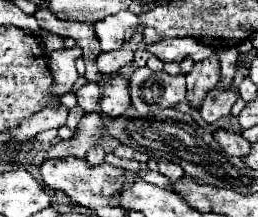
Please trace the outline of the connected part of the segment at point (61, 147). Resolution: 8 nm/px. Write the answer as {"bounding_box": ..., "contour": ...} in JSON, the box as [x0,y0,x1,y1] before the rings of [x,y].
{"bounding_box":[45,114,105,160],"contour":[[[85,114],[83,120],[79,122],[75,136],[49,146],[49,150],[45,152],[45,158],[49,158],[49,160],[51,158],[59,160],[59,158],[69,158],[69,156],[83,158],[89,148],[97,146],[97,140],[99,140],[103,128],[105,128],[105,120],[99,114]]]}

